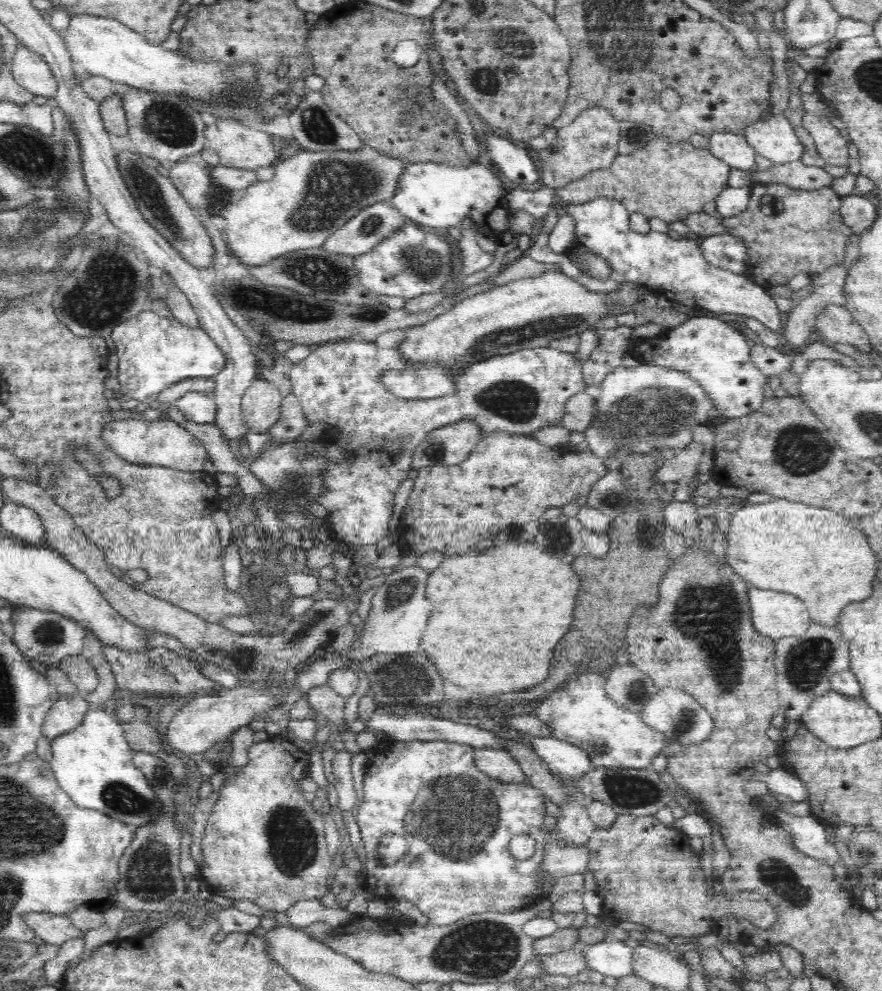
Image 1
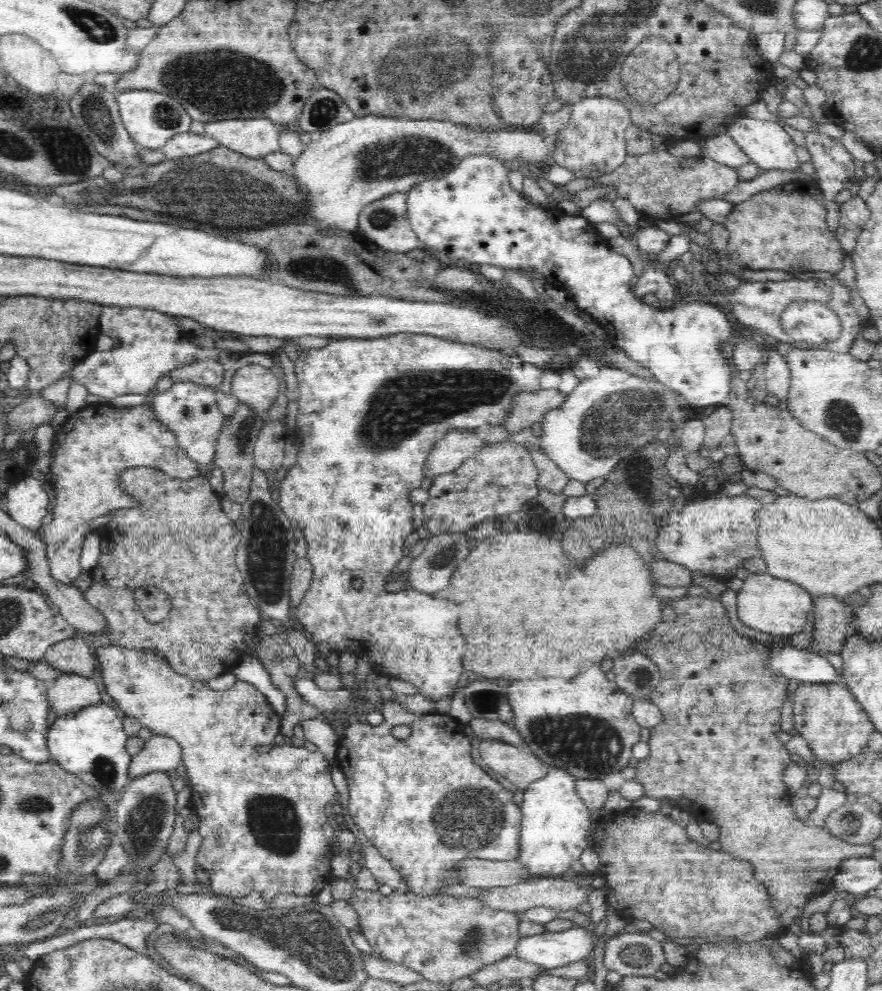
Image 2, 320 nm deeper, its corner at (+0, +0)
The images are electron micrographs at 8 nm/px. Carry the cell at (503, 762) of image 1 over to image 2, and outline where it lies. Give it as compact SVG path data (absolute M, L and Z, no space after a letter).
M483 739L479 753L489 771L504 777L518 789L526 789L546 776L551 766L542 762L529 748L499 740Z

